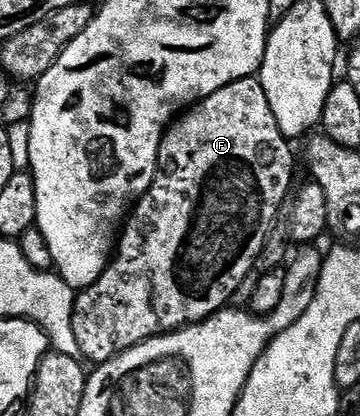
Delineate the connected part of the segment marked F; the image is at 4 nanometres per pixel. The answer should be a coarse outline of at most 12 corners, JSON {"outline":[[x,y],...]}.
{"outline":[[256,76],[167,125],[108,268],[99,366],[253,275],[296,160]]}

